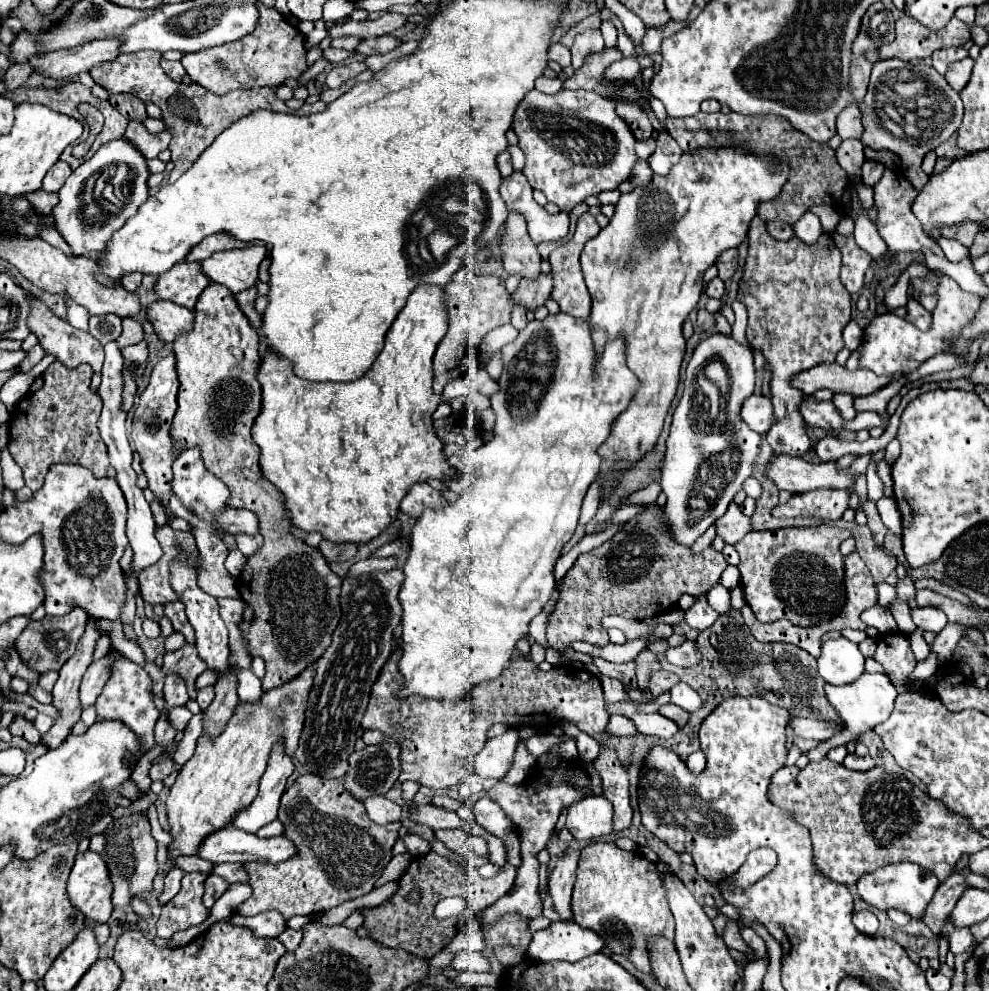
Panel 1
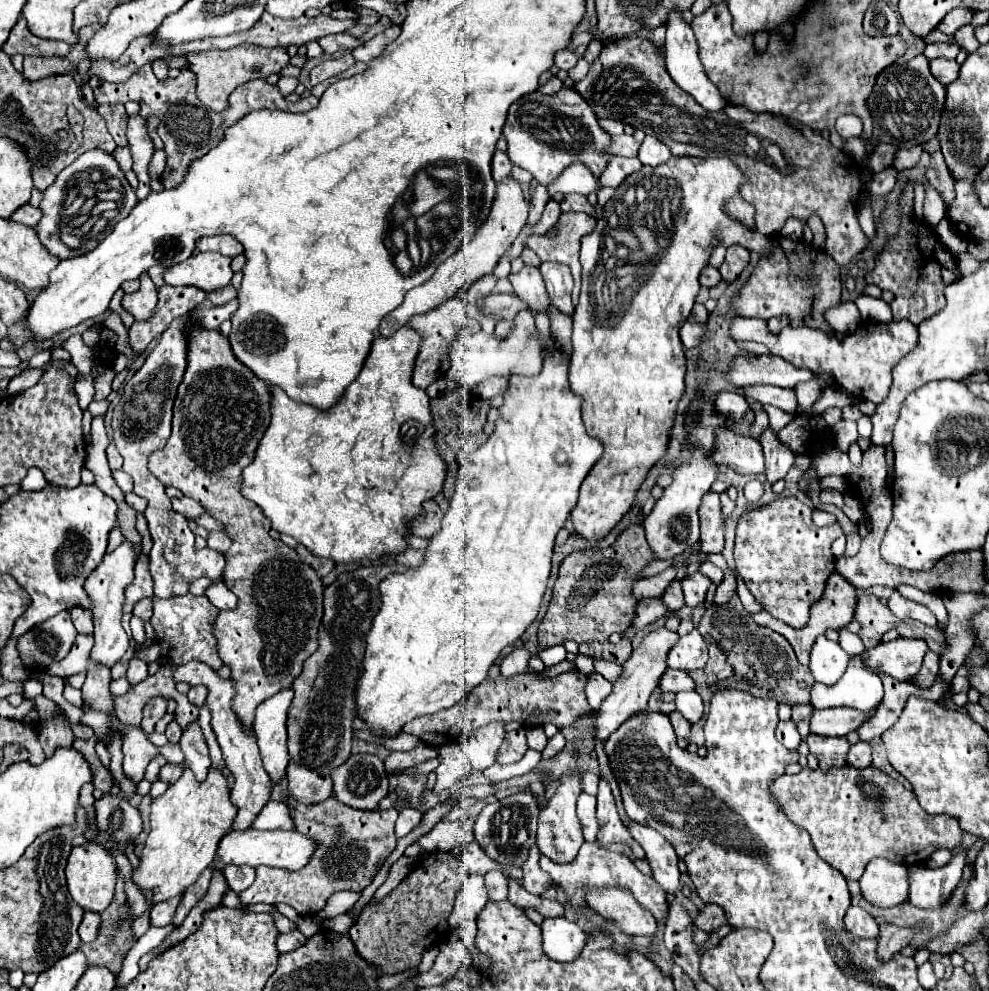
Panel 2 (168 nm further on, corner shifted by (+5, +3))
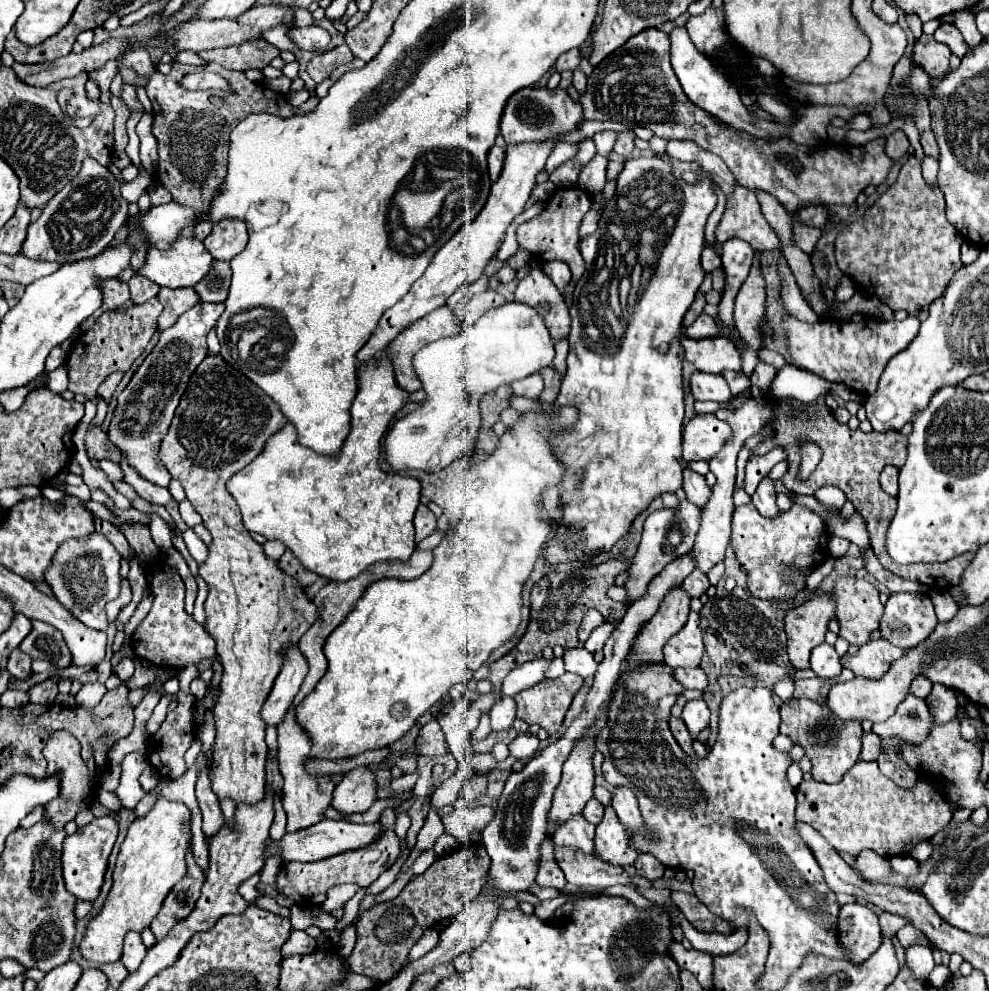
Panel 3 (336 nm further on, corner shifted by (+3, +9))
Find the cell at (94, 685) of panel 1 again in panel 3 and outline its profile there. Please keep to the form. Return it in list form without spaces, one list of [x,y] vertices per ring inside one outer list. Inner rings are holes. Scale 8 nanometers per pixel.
[[[94,532],[88,540],[66,540],[58,546],[56,556],[44,572],[44,582],[52,588],[54,598],[76,618],[96,630],[106,630],[104,606],[120,594],[120,554],[104,534]]]

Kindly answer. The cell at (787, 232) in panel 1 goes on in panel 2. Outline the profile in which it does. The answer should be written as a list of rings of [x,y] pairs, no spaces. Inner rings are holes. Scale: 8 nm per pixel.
[[[788,220],[784,224],[784,228],[780,230],[782,236],[794,236],[794,238],[802,238],[802,228],[804,228],[804,222],[798,222],[798,220]]]

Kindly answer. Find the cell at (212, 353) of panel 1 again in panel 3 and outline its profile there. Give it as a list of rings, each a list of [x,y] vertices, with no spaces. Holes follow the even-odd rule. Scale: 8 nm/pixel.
[[[206,356],[200,368],[192,374],[192,380],[176,408],[168,434],[162,438],[160,460],[164,468],[176,478],[186,498],[192,502],[194,510],[202,516],[204,526],[210,530],[214,542],[208,546],[208,558],[198,566],[198,574],[208,584],[208,598],[204,602],[206,610],[206,632],[216,640],[216,652],[224,664],[224,674],[220,680],[220,696],[214,706],[214,726],[216,726],[216,742],[212,752],[212,766],[208,772],[212,792],[224,800],[230,798],[234,804],[256,804],[266,794],[266,752],[268,746],[264,742],[264,720],[260,718],[260,708],[266,702],[272,684],[280,672],[282,652],[288,644],[298,644],[300,636],[314,624],[316,606],[292,576],[282,574],[276,568],[274,560],[264,556],[264,550],[258,542],[252,540],[250,532],[244,528],[240,520],[240,510],[232,496],[228,496],[226,482],[230,476],[248,466],[266,446],[266,440],[284,428],[286,420],[280,416],[280,408],[272,404],[272,398],[260,392],[242,372],[228,368],[220,356]]]

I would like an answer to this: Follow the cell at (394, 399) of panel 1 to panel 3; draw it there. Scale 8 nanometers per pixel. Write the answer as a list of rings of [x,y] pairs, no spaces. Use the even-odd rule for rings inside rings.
[[[380,358],[376,364],[360,366],[358,386],[360,390],[350,408],[352,432],[344,440],[336,458],[326,458],[308,448],[300,448],[300,444],[296,444],[296,432],[292,424],[286,424],[276,436],[268,440],[266,450],[248,468],[236,472],[226,484],[240,508],[244,526],[250,532],[258,532],[266,540],[280,540],[302,564],[302,568],[334,582],[350,580],[364,572],[368,564],[380,560],[406,562],[416,548],[412,520],[420,502],[420,482],[380,470],[380,440],[386,434],[394,412],[408,402],[408,392],[400,392],[396,388],[392,370]]]

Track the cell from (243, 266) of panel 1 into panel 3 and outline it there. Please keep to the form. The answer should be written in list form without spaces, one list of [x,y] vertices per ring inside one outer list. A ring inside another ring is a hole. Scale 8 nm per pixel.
[[[178,236],[168,250],[160,250],[156,246],[150,246],[146,252],[146,262],[140,270],[136,270],[136,274],[144,276],[150,282],[164,286],[164,288],[184,288],[184,286],[194,286],[196,282],[200,282],[206,276],[212,260],[214,258],[208,256],[208,250],[204,248],[204,244],[200,240]]]

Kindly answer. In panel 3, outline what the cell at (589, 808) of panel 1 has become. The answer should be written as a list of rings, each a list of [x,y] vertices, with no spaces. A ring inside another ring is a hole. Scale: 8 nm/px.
[[[590,798],[590,800],[586,802],[586,806],[584,806],[582,814],[584,814],[584,818],[586,818],[588,822],[598,824],[598,822],[602,820],[602,816],[604,816],[604,806],[602,806],[596,798]]]

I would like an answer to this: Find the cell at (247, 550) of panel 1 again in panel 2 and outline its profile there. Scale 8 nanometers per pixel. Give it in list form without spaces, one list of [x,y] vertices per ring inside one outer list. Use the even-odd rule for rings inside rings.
[[[202,516],[202,518],[198,518],[196,522],[198,522],[200,526],[204,526],[206,530],[210,530],[210,532],[214,532],[214,530],[218,530],[218,532],[226,532],[226,526],[224,526],[222,522],[214,520],[212,516]]]

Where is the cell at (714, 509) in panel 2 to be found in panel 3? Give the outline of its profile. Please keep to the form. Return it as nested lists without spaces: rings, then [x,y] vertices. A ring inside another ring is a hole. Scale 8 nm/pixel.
[[[686,464],[682,466],[682,470],[684,470],[684,486],[682,488],[684,488],[688,500],[694,502],[694,504],[698,504],[698,506],[704,506],[708,502],[708,496],[710,496],[710,488],[706,486],[704,476],[696,474]]]

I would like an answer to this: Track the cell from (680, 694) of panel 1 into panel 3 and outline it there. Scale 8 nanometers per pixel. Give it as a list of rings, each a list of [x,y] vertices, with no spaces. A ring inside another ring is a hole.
[[[688,700],[682,712],[682,720],[690,732],[690,736],[696,740],[698,734],[708,726],[710,722],[710,710],[704,700]]]

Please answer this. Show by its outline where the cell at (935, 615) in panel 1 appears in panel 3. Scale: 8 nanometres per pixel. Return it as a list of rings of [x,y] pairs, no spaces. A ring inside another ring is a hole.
[[[922,592],[892,594],[880,618],[880,634],[898,648],[912,648],[936,628],[932,600]]]

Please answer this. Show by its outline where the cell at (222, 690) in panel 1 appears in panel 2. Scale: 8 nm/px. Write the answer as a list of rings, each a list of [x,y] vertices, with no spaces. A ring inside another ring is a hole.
[[[198,718],[186,726],[180,740],[180,748],[186,756],[184,764],[190,766],[194,770],[194,776],[202,782],[202,778],[206,778],[206,768],[210,768],[210,752],[202,728],[198,724]]]

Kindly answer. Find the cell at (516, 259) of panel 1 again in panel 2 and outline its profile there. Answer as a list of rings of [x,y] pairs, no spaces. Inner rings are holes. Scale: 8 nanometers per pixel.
[[[524,266],[518,274],[510,274],[508,280],[514,286],[514,292],[518,298],[522,298],[530,310],[542,310],[546,312],[546,306],[550,306],[542,274],[536,266]]]

